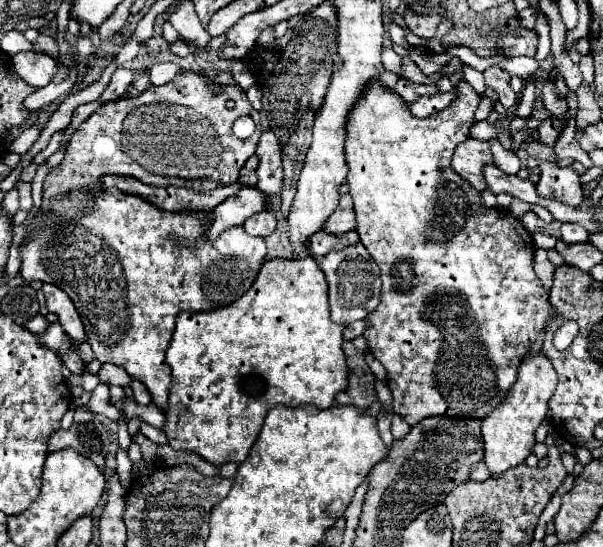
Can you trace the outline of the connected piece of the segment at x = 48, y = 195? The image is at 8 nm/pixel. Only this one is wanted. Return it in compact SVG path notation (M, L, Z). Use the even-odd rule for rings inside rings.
M191 70L183 72L177 80L151 86L137 98L119 98L113 102L101 104L71 136L65 158L59 166L51 168L43 182L43 206L41 212L49 214L51 204L57 198L63 198L71 192L83 192L79 188L91 188L107 174L133 176L149 186L187 186L191 190L209 192L223 184L233 184L239 178L239 170L255 154L261 132L255 132L247 140L241 140L233 134L233 122L239 116L251 116L259 126L259 112L249 104L245 92L239 86L223 86L221 94L213 94L203 78ZM235 100L235 108L227 108L225 102Z

